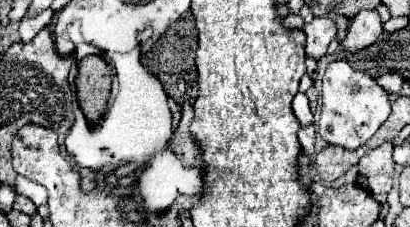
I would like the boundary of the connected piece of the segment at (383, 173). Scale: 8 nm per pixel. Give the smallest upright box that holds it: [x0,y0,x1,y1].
[359,141,393,194]

